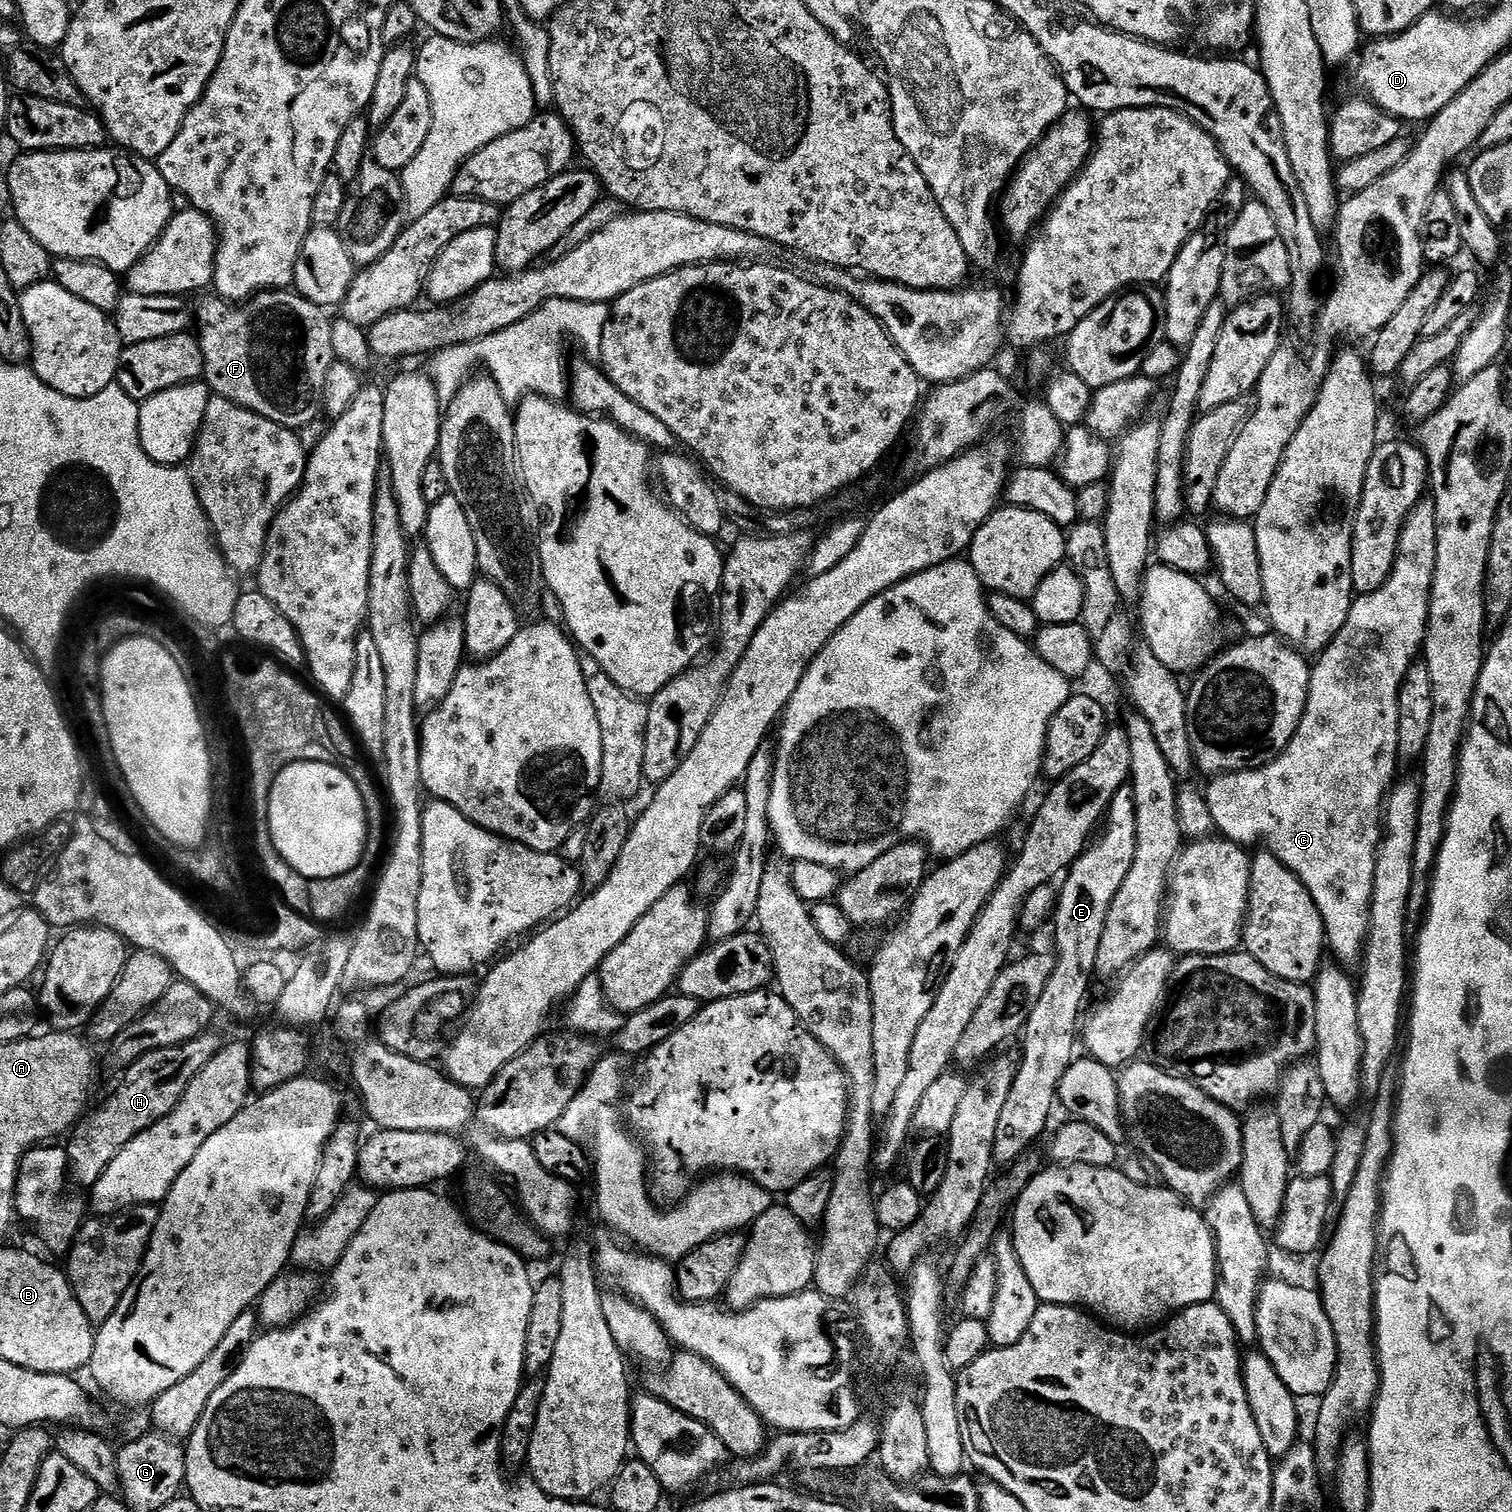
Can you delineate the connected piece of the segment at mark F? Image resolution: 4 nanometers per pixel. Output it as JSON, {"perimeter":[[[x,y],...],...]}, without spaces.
{"perimeter":[[[295,290],[258,292],[252,299],[240,303],[209,294],[194,308],[194,335],[204,355],[203,379],[209,389],[246,410],[262,414],[262,418],[270,418],[270,422],[297,430],[304,430],[307,424],[315,422],[316,415],[321,415],[326,374],[334,362],[331,329],[329,313]]]}

